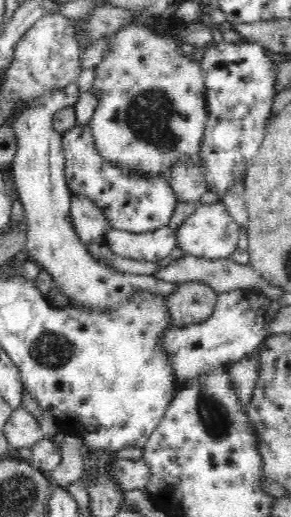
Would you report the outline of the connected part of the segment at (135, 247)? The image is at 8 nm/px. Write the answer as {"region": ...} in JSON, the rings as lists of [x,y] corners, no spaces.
{"region":[[[168,225],[154,232],[132,233],[109,228],[105,233],[105,244],[112,252],[126,259],[158,262],[176,249],[176,235]]]}

